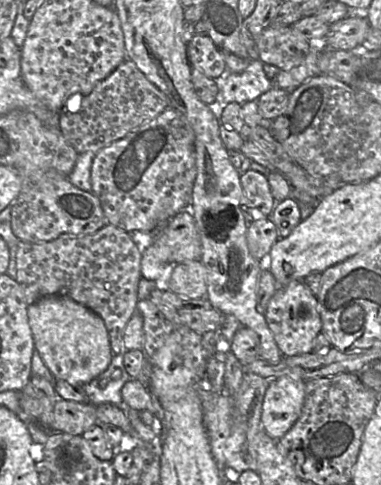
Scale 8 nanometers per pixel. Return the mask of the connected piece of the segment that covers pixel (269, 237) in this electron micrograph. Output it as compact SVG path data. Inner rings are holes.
M270 218L256 220L249 224L247 245L252 257L266 261L275 242L279 239L278 230Z

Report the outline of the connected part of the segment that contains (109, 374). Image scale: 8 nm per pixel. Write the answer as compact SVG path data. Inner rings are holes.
M113 354L108 368L99 377L84 384L83 389L94 406L109 403L126 413L129 406L123 402L121 389L130 379L131 376L124 368L122 354Z

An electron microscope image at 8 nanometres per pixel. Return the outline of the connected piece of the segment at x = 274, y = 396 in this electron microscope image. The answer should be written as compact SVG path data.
M281 376L269 379L262 405L264 431L279 440L301 415L305 399L305 381Z

